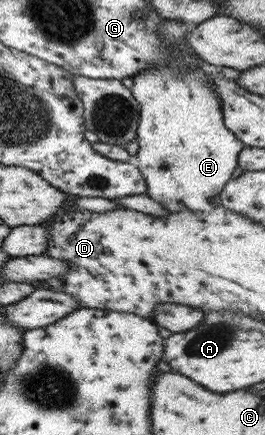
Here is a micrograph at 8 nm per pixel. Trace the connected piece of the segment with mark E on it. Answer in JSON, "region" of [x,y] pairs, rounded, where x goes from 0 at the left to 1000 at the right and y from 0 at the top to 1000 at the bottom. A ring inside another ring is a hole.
{"region":[[[562,156],[562,161],[540,161],[532,170],[502,172],[494,189],[491,214],[528,244],[525,276],[509,301],[521,343],[498,370],[540,407],[551,430],[543,446],[581,464],[679,464],[687,469],[691,460],[728,455],[728,451],[796,455],[796,451],[811,451],[826,441],[834,444],[842,428],[864,416],[872,398],[887,391],[887,382],[894,382],[894,356],[921,338],[921,331],[849,294],[834,257],[834,234],[826,234],[819,216],[804,211],[804,202],[796,202],[796,193],[781,184],[781,170],[758,156],[691,156],[691,166],[675,166],[668,156]]]}

